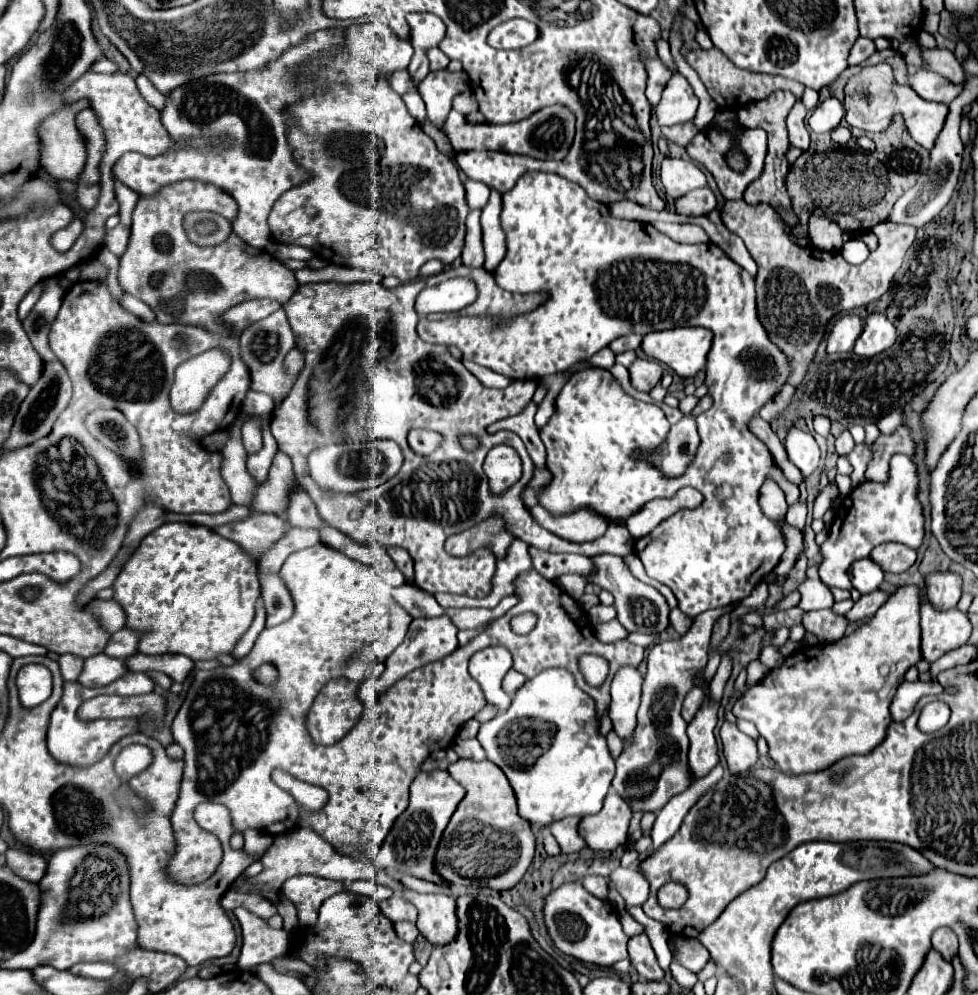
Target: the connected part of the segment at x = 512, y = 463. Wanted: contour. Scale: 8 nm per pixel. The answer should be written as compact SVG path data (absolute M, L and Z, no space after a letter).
M506 444L494 446L484 460L484 472L490 480L492 494L506 492L522 476L522 460L518 452Z

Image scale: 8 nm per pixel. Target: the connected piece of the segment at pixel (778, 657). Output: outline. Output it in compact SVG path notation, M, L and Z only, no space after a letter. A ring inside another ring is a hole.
M768 646L760 652L759 660L770 669L774 669L782 664L784 657L778 649Z

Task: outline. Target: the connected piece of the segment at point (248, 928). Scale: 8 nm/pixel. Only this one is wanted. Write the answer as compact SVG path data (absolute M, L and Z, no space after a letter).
M236 908L234 914L242 924L244 942L238 958L238 966L242 970L254 970L254 966L270 962L288 952L290 936L284 930L270 928L266 920L254 916L244 908Z

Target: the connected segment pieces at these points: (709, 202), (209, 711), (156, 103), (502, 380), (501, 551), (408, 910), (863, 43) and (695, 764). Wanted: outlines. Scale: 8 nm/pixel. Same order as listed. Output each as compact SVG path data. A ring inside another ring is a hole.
M700 188L676 200L676 212L686 216L704 216L716 208L716 196L710 188Z
M310 546L290 554L282 564L280 576L294 598L294 616L280 626L268 628L265 625L250 654L234 666L196 672L186 700L172 722L174 742L184 748L186 762L180 798L172 812L178 850L170 862L170 874L178 882L196 884L208 880L222 858L220 842L216 842L206 830L196 830L192 814L202 802L224 804L230 810L234 832L256 828L280 834L310 820L310 826L320 836L348 856L362 854L364 844L380 846L394 820L408 806L408 786L414 780L418 766L430 752L448 748L454 742L460 724L476 716L488 704L480 684L468 672L468 662L472 654L486 648L492 640L498 640L498 646L506 646L512 652L514 668L526 678L540 674L540 670L548 666L564 666L572 670L578 687L596 700L598 716L604 714L611 702L610 685L616 670L626 664L638 666L642 662L642 646L630 644L628 640L618 640L614 644L598 642L588 614L584 614L564 590L550 580L540 578L536 570L530 570L516 582L520 602L502 618L496 618L488 630L466 646L456 648L448 658L414 670L396 682L374 708L364 710L354 730L350 730L340 742L334 746L316 746L306 730L306 714L318 692L332 678L356 680L356 676L364 676L364 662L350 662L344 654L352 656L358 648L372 642L401 644L413 620L391 596L394 588L404 584L404 576L394 576L393 571L389 569L388 572L388 567L384 567L384 562L382 565L382 572L374 572L370 566L352 562L338 550L326 546ZM524 612L536 614L538 622L530 634L520 636L512 632L510 620ZM582 654L596 654L608 660L610 672L602 686L594 688L582 678L578 668L578 658ZM260 664L274 664L278 668L280 678L276 686L262 686L252 680L252 670ZM270 688L272 694L262 696L262 690ZM214 714L216 778L212 778ZM274 768L284 768L298 780L324 788L328 792L328 804L320 812L308 816L293 805L290 794L272 782L270 774Z
M142 74L142 76L138 76L136 78L136 84L138 84L138 90L140 90L140 94L144 96L144 100L150 104L150 106L154 106L156 110L162 110L164 108L164 102L166 102L166 96L164 94L160 94L154 86L152 86L152 82Z
M463 360L464 366L480 380L480 382L489 388L504 389L512 382L508 377L498 374L489 368L481 366L475 362Z
M492 514L486 520L482 520L480 524L472 526L460 534L450 536L446 540L446 550L452 556L468 556L474 550L478 550L480 546L488 546L488 548L492 548L492 552L496 554L498 560L504 560L512 540L514 540L514 536L506 528L504 518L498 514Z
M394 894L392 898L378 902L378 906L380 906L380 910L382 910L392 922L398 922L398 920L416 922L416 908L414 908L408 900L404 900L400 894Z
M858 38L856 44L854 44L854 48L852 48L852 54L850 54L850 58L848 58L848 64L850 64L850 66L856 66L856 64L864 62L868 56L872 56L874 52L876 52L876 46L874 46L872 40L868 40L868 38Z
M706 698L696 718L688 724L688 738L690 738L688 768L692 782L704 778L720 762L714 738L718 706L720 706L718 702L710 702L710 698Z

